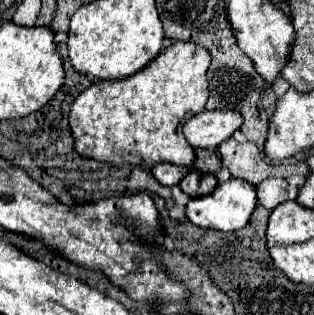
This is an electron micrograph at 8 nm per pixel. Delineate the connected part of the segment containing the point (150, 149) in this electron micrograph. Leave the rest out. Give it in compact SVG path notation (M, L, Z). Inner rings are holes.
M175 40L167 48L163 48L145 68L139 72L123 78L123 80L97 80L85 92L81 92L69 114L69 126L75 138L75 150L81 156L103 160L111 166L123 164L137 164L141 168L153 166L157 162L171 162L179 166L193 168L197 160L195 148L185 140L183 132L177 136L177 128L183 126L183 120L189 114L201 112L209 98L207 90L207 68L211 64L211 54L205 46L197 42L183 42Z

